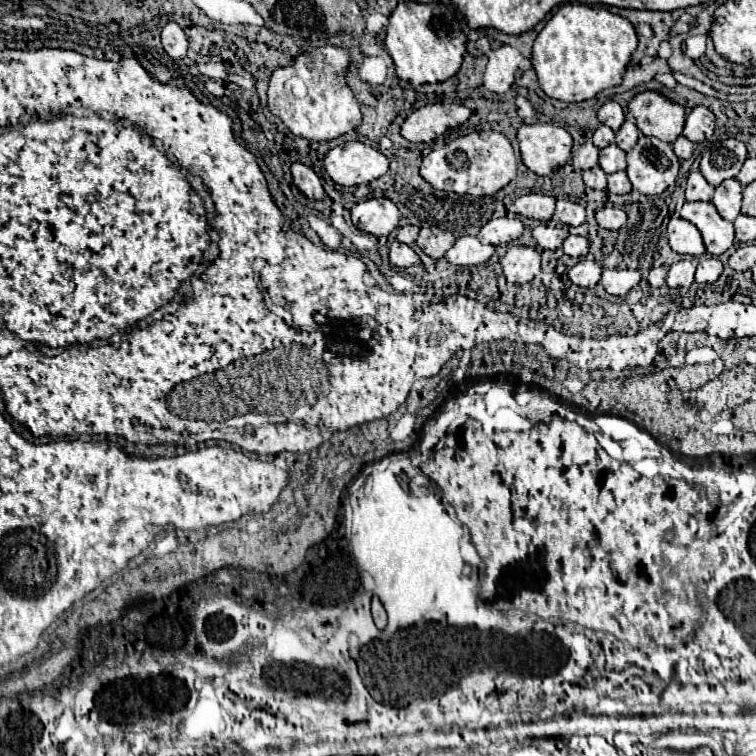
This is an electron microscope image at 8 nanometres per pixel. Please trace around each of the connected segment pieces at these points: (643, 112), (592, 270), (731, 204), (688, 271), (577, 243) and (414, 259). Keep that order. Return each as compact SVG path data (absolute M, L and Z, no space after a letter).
M660 91L638 93L628 103L628 113L644 135L658 137L666 143L674 143L682 135L686 123L684 105L670 101Z
M582 259L568 271L570 281L580 287L594 287L600 281L600 275L602 275L602 265L594 259Z
M726 179L722 181L716 191L714 191L714 199L712 199L714 207L718 209L718 213L728 219L734 221L740 215L740 205L742 205L742 185L736 179Z
M690 259L670 265L668 279L666 279L668 287L690 287L690 283L694 281L694 271L696 271L696 265Z
M568 235L564 239L562 249L570 257L586 257L588 255L588 239L582 235Z
M394 241L390 247L390 263L398 269L408 267L408 265L416 265L420 259L416 255L416 251L410 245L404 245L400 241Z

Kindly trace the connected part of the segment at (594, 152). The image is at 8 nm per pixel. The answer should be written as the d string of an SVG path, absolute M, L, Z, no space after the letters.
M592 141L582 143L582 145L574 151L574 155L572 155L574 167L578 167L578 169L592 169L592 167L596 167L596 165L598 165L598 151L600 151L600 149L598 149Z

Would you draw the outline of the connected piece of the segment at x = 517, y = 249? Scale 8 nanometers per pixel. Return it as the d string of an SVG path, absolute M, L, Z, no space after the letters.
M512 245L500 263L510 283L528 283L540 273L540 251L528 245Z

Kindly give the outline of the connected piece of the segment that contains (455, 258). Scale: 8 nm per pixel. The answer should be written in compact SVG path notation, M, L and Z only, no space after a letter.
M476 235L458 237L456 243L448 249L446 259L454 265L480 265L486 263L494 253L492 245L484 245Z

